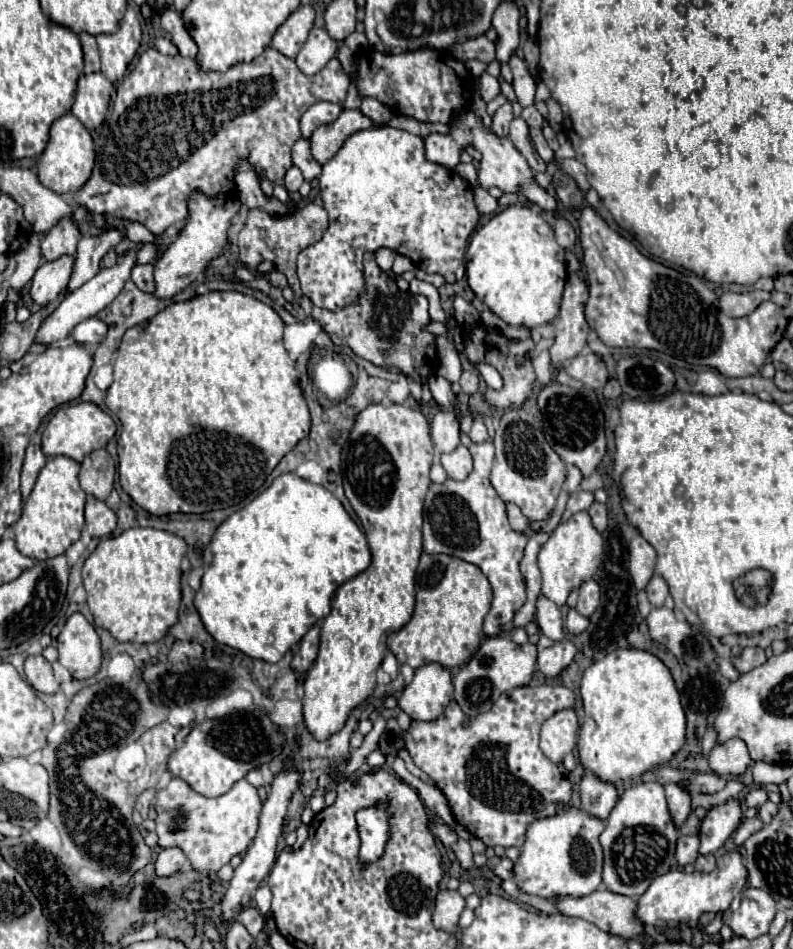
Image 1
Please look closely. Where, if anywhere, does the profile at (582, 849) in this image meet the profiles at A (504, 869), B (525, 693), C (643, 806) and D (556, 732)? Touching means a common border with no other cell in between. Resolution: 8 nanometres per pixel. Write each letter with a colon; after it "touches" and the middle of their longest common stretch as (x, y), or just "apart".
A: touches (512, 870)
B: touches (541, 818)
C: touches (602, 852)
D: apart

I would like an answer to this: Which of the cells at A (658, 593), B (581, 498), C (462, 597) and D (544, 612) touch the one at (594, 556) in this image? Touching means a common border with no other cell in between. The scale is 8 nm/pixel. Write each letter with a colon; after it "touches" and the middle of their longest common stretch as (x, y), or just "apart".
A: apart
B: touches (573, 515)
C: apart
D: touches (552, 601)

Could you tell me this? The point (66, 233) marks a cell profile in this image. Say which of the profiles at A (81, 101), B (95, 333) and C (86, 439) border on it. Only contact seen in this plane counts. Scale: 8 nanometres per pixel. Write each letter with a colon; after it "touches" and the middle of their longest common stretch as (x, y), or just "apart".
A: apart
B: apart
C: apart

